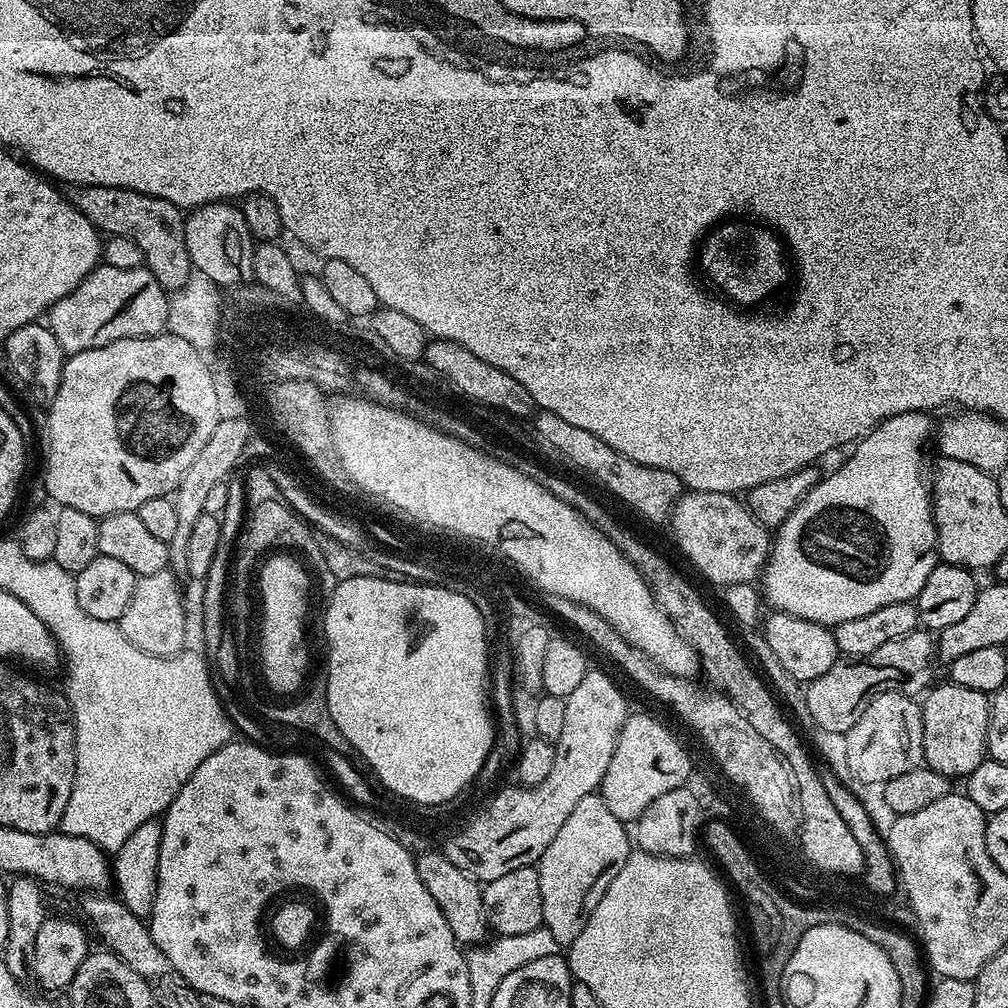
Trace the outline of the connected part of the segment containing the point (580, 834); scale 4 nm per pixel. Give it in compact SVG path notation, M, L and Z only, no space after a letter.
M593 794L574 806L570 818L562 822L562 830L554 834L554 842L550 842L540 856L538 886L542 886L543 925L554 934L560 946L572 944L574 938L582 934L590 906L596 903L602 891L602 881L628 860L630 832L624 828L627 828L625 821L614 818L610 806L606 806L601 796Z

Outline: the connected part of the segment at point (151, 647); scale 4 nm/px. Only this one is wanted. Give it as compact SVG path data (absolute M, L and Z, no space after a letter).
M168 568L158 570L158 574L146 574L145 576L136 577L134 594L130 594L130 602L127 604L126 610L122 610L122 618L118 621L122 634L126 638L126 642L130 642L130 646L134 646L138 650L142 650L151 656L178 656L181 652L185 651L186 644L184 644L184 639L187 638L188 632L184 629L184 596L180 593L180 584L176 580L179 580L177 575Z

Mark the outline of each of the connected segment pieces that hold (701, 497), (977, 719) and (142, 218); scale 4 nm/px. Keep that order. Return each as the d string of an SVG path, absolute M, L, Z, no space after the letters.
M687 491L672 509L671 524L683 554L708 581L720 588L737 583L753 583L761 575L771 552L772 536L769 529L758 523L747 505L733 493Z
M951 682L943 683L937 683L922 700L923 763L943 776L967 778L974 766L978 766L986 758L990 700L978 690L970 690Z
M76 186L71 189L70 199L101 233L136 242L144 254L145 265L165 291L175 292L185 286L194 269L186 249L186 218L180 208L153 195L112 186Z

